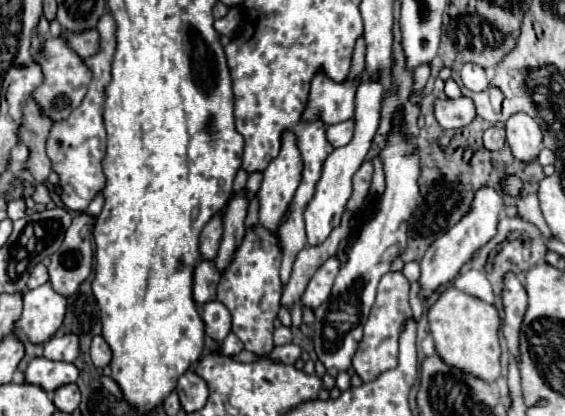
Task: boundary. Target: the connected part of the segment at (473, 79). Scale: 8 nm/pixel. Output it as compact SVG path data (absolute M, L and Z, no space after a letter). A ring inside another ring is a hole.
M465 63L461 67L461 81L471 91L485 91L487 85L489 85L485 69L479 67L479 65L475 65L475 63Z

